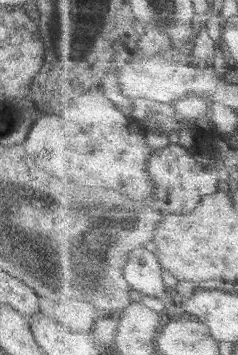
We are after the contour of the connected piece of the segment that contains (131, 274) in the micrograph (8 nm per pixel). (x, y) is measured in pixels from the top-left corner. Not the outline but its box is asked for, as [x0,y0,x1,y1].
[124,248,172,300]

